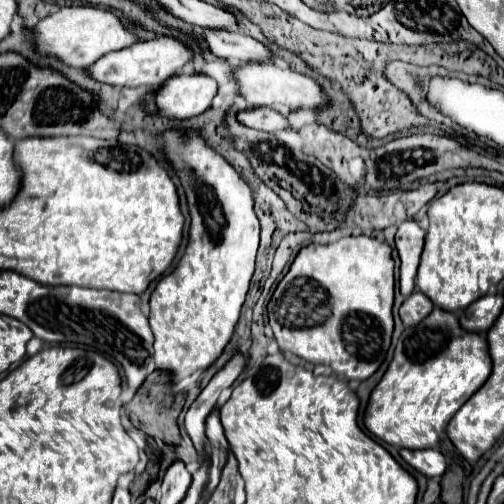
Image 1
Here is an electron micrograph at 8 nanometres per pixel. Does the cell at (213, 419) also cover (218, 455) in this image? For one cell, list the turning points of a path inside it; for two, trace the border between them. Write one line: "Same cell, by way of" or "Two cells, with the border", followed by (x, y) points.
Same cell, by way of (215, 437)

